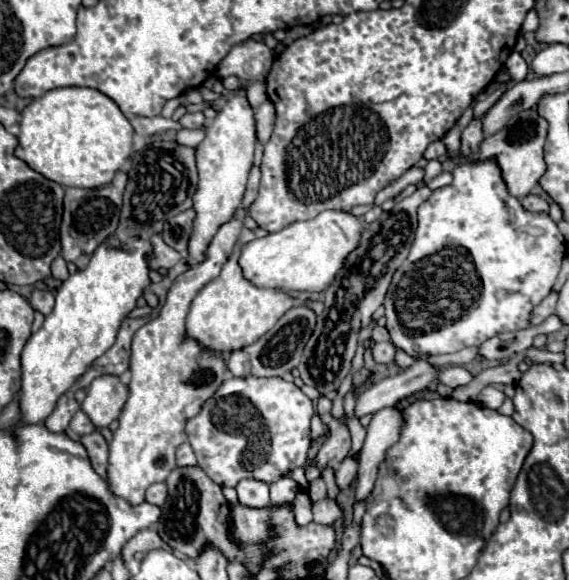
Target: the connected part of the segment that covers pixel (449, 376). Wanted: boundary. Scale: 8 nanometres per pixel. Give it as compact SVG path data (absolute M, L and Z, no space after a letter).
M447 367L447 369L441 369L439 373L439 381L451 389L457 389L457 387L463 387L467 385L469 381L473 379L473 375L463 369L463 367Z

